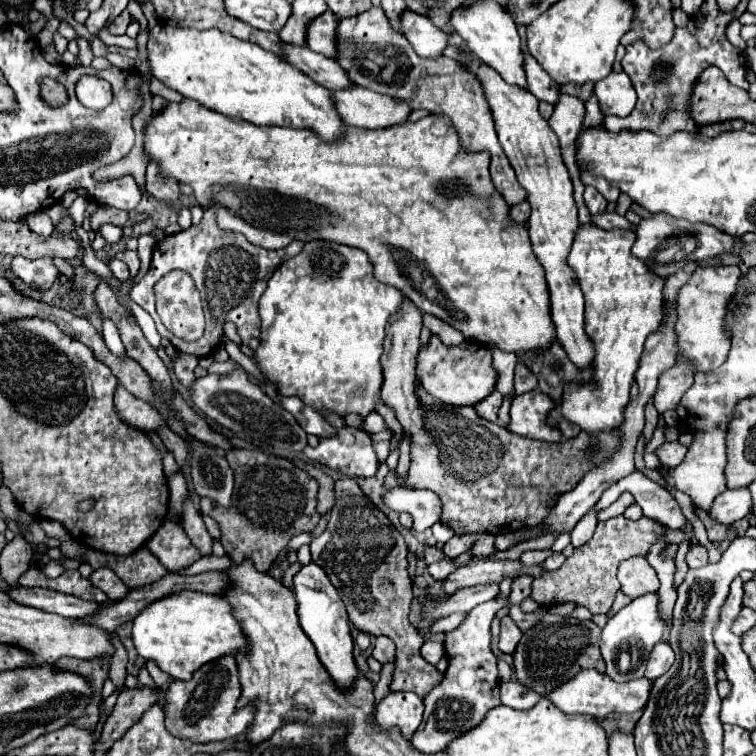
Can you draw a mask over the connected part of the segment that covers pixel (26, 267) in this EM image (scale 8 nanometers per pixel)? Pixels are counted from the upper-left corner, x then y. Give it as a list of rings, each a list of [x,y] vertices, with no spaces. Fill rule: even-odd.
[[[14,256],[12,260],[12,274],[20,278],[24,284],[38,288],[38,290],[48,290],[54,280],[58,278],[58,268],[54,266],[52,258],[38,258],[38,260],[26,260],[22,256]]]

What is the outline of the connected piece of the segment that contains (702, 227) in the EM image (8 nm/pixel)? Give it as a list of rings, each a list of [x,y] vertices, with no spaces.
[[[658,212],[652,214],[650,218],[644,218],[636,228],[636,244],[632,246],[632,254],[648,262],[654,274],[668,278],[670,274],[684,268],[688,262],[706,260],[718,254],[742,254],[742,248],[744,248],[742,240],[734,242],[732,236],[710,224],[690,224],[686,220],[678,220],[664,212]]]

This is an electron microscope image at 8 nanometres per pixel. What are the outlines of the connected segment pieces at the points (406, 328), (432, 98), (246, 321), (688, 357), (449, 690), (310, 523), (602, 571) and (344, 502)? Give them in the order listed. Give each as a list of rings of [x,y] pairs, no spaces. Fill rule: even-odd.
[[[406,298],[400,306],[400,310],[390,318],[386,326],[386,340],[384,340],[384,354],[382,354],[382,366],[384,366],[384,384],[382,384],[382,400],[386,406],[394,408],[402,428],[406,434],[412,436],[412,466],[406,480],[400,480],[400,484],[410,488],[428,488],[438,494],[442,500],[442,524],[450,526],[456,534],[508,534],[516,530],[524,530],[538,526],[548,514],[548,498],[556,494],[570,492],[582,476],[596,466],[598,462],[604,462],[612,456],[612,452],[618,448],[618,440],[610,432],[600,432],[590,436],[588,432],[580,432],[576,438],[550,444],[550,442],[538,442],[532,438],[522,438],[506,428],[500,428],[494,422],[488,422],[480,418],[474,408],[464,408],[464,416],[456,414],[456,408],[436,404],[436,406],[422,406],[414,394],[414,364],[420,350],[420,330],[422,330],[422,312]],[[588,448],[596,448],[596,456],[590,460],[586,456]]]
[[[370,8],[362,12],[362,16],[354,16],[350,20],[340,20],[338,24],[338,62],[348,72],[348,76],[358,84],[372,92],[388,94],[400,100],[406,100],[412,110],[426,108],[434,114],[444,114],[452,120],[454,128],[460,134],[462,146],[472,152],[488,150],[492,154],[490,174],[494,186],[500,190],[504,200],[514,206],[526,198],[524,188],[518,184],[514,168],[506,160],[502,146],[498,144],[498,136],[494,130],[492,110],[486,102],[484,88],[480,80],[468,72],[462,64],[450,58],[440,60],[422,60],[410,42],[390,28],[386,14],[382,8]]]
[[[210,208],[210,210],[204,210],[204,218],[198,226],[190,226],[174,236],[166,236],[162,242],[156,244],[150,270],[138,284],[132,286],[130,298],[154,318],[156,330],[160,332],[160,336],[168,338],[174,344],[174,348],[180,352],[194,354],[198,358],[212,354],[212,350],[216,350],[220,346],[222,326],[226,320],[236,324],[242,344],[248,344],[252,350],[256,350],[256,346],[260,344],[258,300],[260,300],[272,272],[284,260],[294,258],[302,250],[302,246],[304,246],[304,242],[300,242],[300,240],[294,240],[290,246],[286,246],[282,250],[266,250],[266,248],[254,246],[242,234],[234,234],[234,232],[226,232],[226,230],[218,228],[214,208]],[[190,260],[192,260],[192,274],[196,274],[196,288],[204,296],[204,310],[206,310],[206,332],[196,342],[178,340],[172,332],[168,332],[164,328],[164,324],[160,324],[160,318],[156,314],[156,298],[154,298],[154,284],[172,270],[190,270]]]
[[[718,266],[718,268],[696,268],[690,280],[676,294],[676,324],[674,332],[678,336],[676,364],[660,374],[658,388],[654,394],[654,406],[660,414],[674,410],[682,394],[690,388],[696,372],[716,370],[728,356],[730,334],[726,334],[726,316],[728,304],[736,294],[736,284],[740,280],[738,266]]]
[[[496,596],[494,600],[490,600],[490,602],[480,604],[478,608],[474,608],[462,626],[458,626],[452,632],[446,632],[446,636],[444,636],[444,648],[446,648],[446,656],[448,656],[448,670],[446,670],[444,680],[424,698],[426,710],[424,710],[422,728],[418,728],[418,732],[410,740],[412,746],[418,752],[424,752],[424,754],[444,752],[452,740],[456,740],[464,732],[476,728],[484,720],[486,712],[492,710],[492,708],[496,708],[500,704],[500,692],[498,692],[498,688],[500,688],[500,684],[498,684],[498,660],[492,654],[492,650],[490,650],[490,638],[492,638],[490,636],[490,622],[496,616],[496,612],[502,610],[506,604],[508,604],[508,596]]]
[[[234,448],[228,452],[226,460],[236,476],[232,508],[218,508],[218,504],[214,504],[212,500],[202,498],[202,514],[218,522],[222,530],[220,542],[226,554],[236,564],[240,564],[242,560],[252,560],[258,572],[268,572],[278,552],[292,536],[310,532],[318,524],[318,482],[314,478],[308,478],[308,474],[296,468],[290,460],[266,456],[256,450]]]
[[[616,516],[606,522],[598,522],[594,536],[584,546],[574,548],[574,554],[566,558],[566,562],[558,570],[546,572],[534,580],[532,598],[544,608],[550,608],[554,604],[574,602],[576,606],[588,608],[592,614],[608,614],[614,602],[614,594],[620,590],[620,584],[616,578],[618,564],[632,556],[646,554],[650,550],[652,540],[658,536],[666,536],[672,544],[680,544],[684,538],[684,532],[670,530],[670,528],[664,530],[658,522],[646,516],[642,516],[636,522],[626,520],[624,516]]]
[[[338,478],[334,482],[336,506],[326,530],[310,542],[312,560],[322,566],[342,598],[350,622],[368,634],[386,634],[396,644],[396,670],[390,684],[392,692],[414,692],[424,698],[438,682],[440,672],[422,658],[420,648],[424,636],[408,622],[412,602],[412,580],[408,576],[408,546],[402,534],[392,526],[382,510],[378,510],[360,490],[354,478]]]

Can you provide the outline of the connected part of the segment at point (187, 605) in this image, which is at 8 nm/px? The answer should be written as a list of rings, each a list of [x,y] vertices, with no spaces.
[[[180,592],[156,600],[134,618],[132,640],[140,656],[154,660],[176,680],[190,680],[200,666],[250,650],[240,622],[234,620],[232,606],[222,596],[204,592]]]

